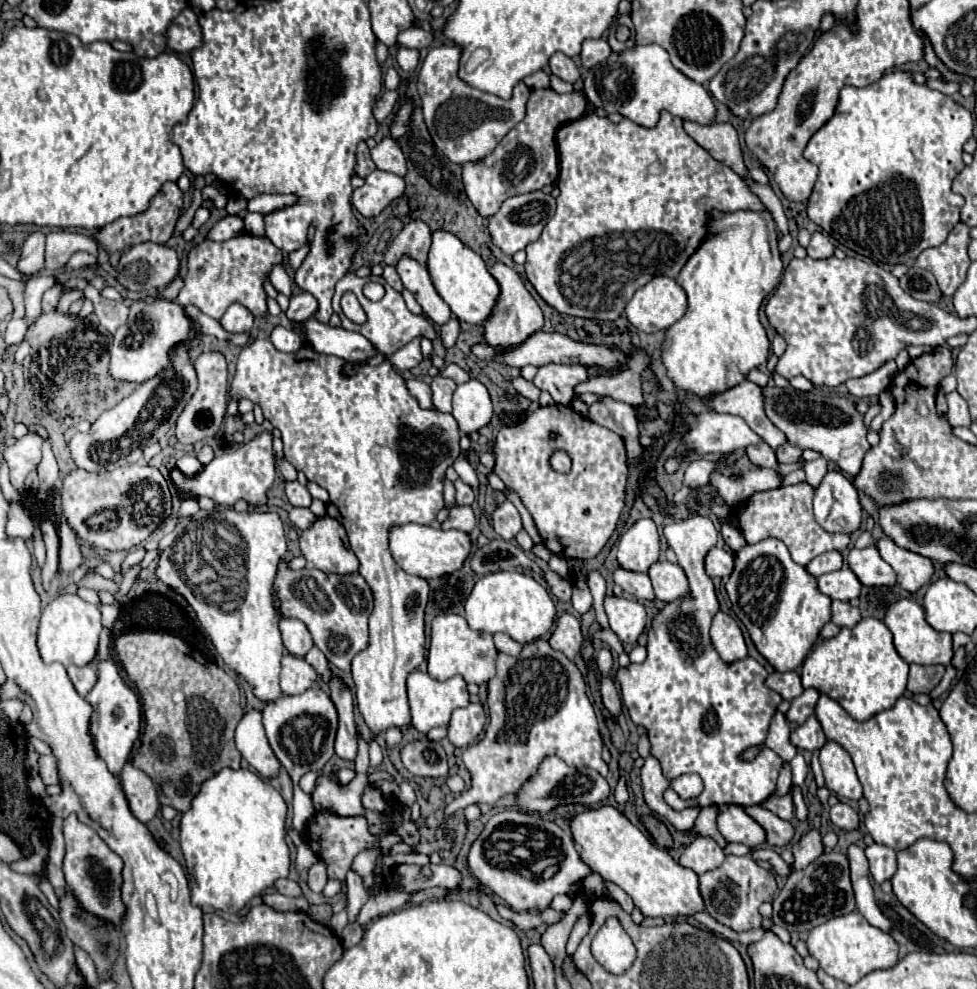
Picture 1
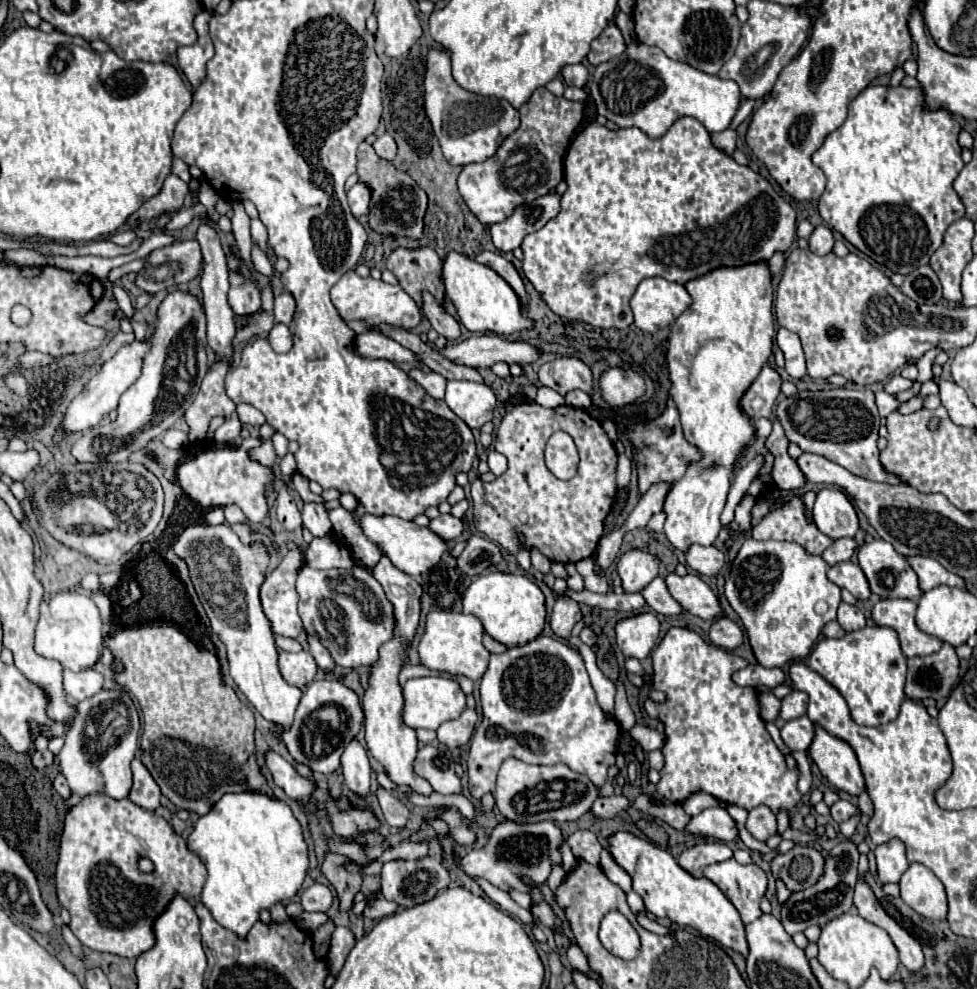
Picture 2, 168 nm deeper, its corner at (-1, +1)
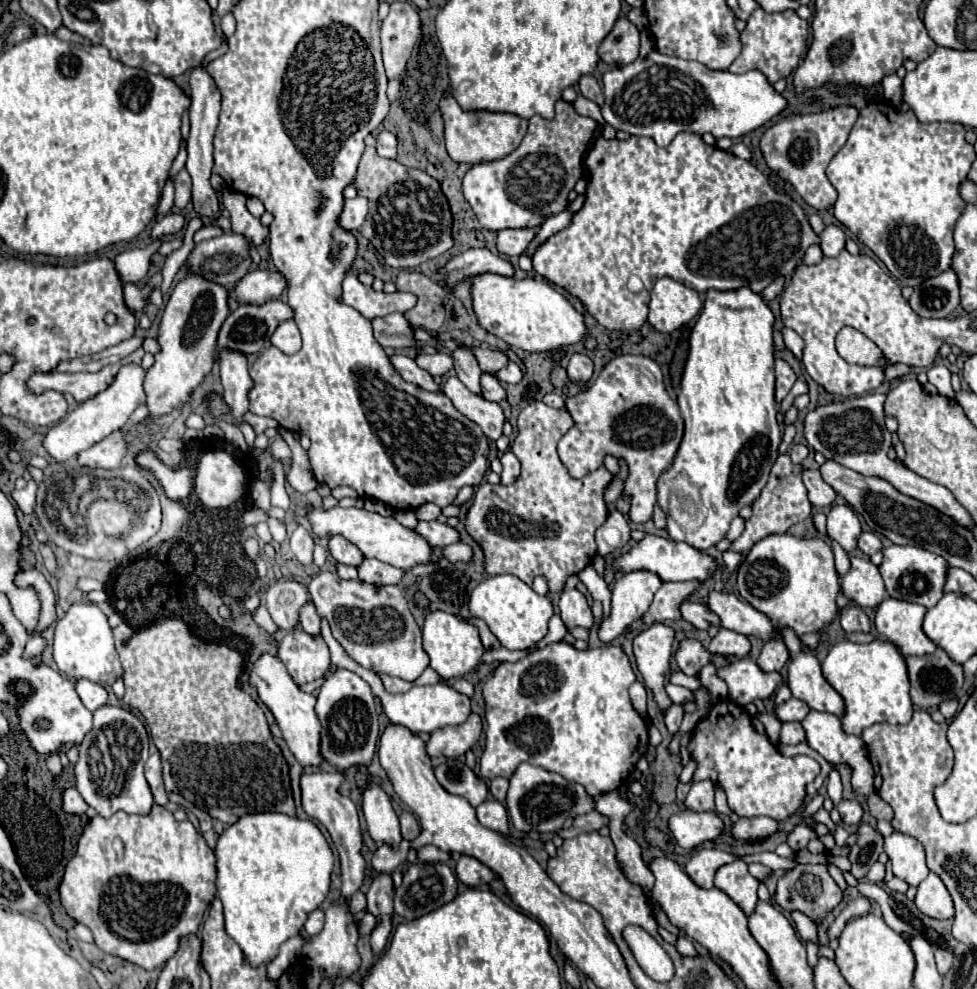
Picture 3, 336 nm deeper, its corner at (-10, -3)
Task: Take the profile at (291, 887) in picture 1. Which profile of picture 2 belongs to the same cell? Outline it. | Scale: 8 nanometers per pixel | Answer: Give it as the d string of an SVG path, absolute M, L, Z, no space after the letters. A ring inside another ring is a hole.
M314 884L302 890L302 908L306 912L328 912L334 902L334 894L324 884Z

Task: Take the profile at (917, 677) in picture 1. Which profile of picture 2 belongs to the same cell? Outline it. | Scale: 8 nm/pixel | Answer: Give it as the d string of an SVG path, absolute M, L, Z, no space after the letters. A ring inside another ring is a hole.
M942 644L934 654L908 658L906 696L912 700L948 698L958 680L958 666L960 660L950 644Z

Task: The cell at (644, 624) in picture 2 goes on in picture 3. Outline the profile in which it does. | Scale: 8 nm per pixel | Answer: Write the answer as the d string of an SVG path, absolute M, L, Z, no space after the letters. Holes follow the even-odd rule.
M659 622L637 634L633 640L633 654L637 668L645 680L645 686L653 690L655 702L661 710L667 710L671 706L671 700L663 688L667 678L663 674L669 670L673 638L675 638L673 628Z

